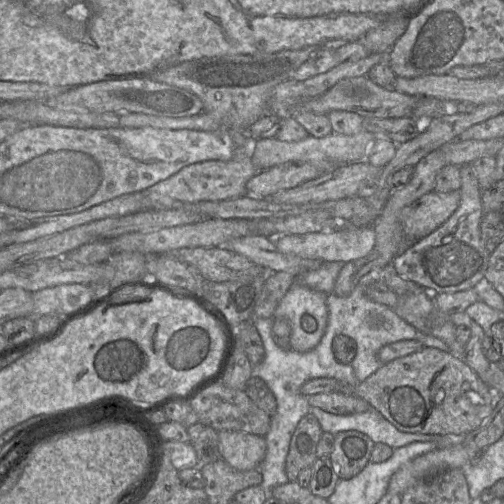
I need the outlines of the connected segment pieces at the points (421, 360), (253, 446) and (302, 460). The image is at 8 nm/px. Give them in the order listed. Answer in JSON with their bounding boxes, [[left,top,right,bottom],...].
[[353,347,496,435],[219,431,267,471],[285,414,323,482]]

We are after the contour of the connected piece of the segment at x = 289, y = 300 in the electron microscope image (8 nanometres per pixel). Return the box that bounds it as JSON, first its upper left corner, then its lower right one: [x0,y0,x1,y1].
[273,283,327,351]

